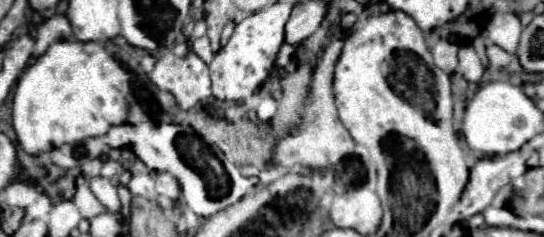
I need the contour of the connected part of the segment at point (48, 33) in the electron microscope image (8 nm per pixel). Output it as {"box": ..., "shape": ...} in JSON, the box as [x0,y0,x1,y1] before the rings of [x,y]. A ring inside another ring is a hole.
{"box":[34,16,72,56],"shape":[[[52,16],[48,20],[44,20],[38,28],[36,28],[36,42],[34,42],[34,56],[40,56],[40,52],[44,52],[52,42],[60,40],[60,38],[70,38],[72,36],[72,28],[68,24],[68,20],[64,16]]]}

